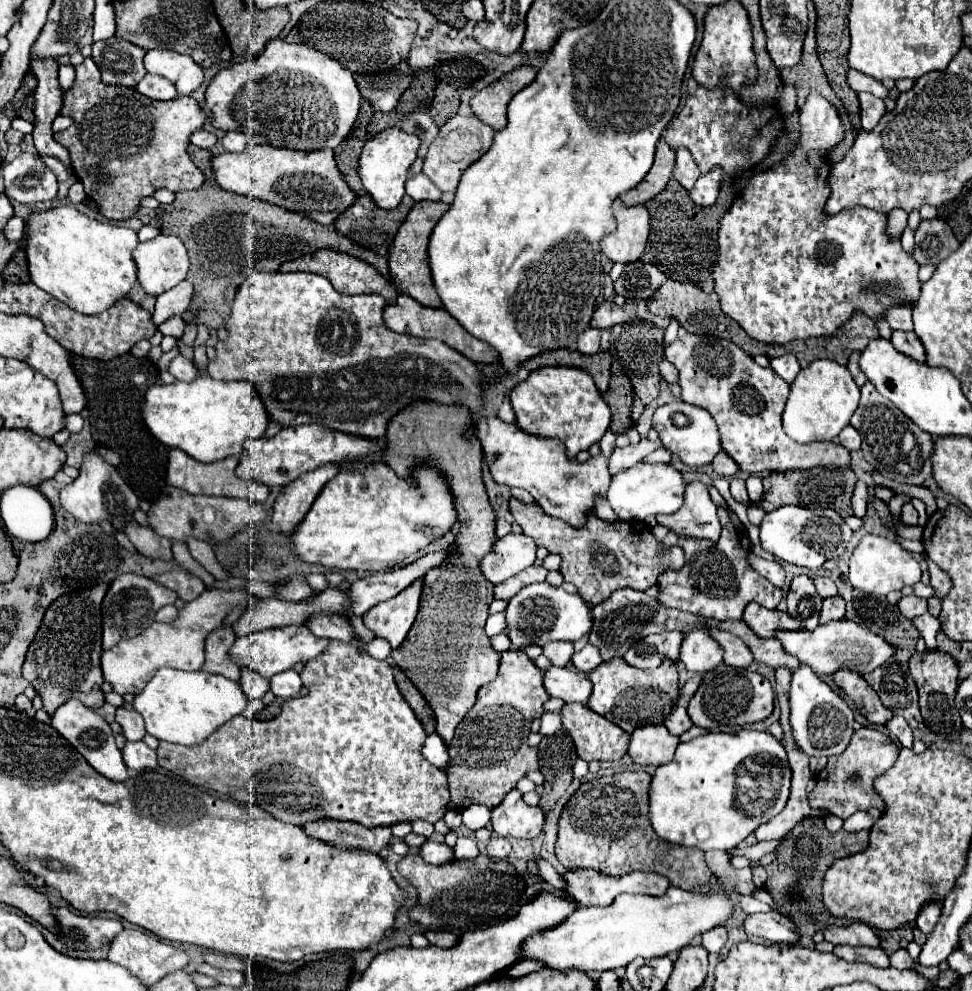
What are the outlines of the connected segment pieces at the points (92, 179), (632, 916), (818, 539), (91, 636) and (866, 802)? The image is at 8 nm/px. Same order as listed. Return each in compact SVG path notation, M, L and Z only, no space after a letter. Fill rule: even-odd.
M87 57L75 67L75 85L65 93L65 103L61 113L73 117L73 125L61 133L55 133L55 141L63 145L71 155L73 171L77 169L77 179L83 183L85 193L99 205L99 213L113 221L125 221L137 215L141 199L151 197L157 189L165 187L173 193L183 189L199 189L203 185L203 175L191 161L187 147L189 137L201 129L207 121L205 109L193 97L175 97L173 101L151 101L135 89L105 85L101 81L99 67Z
M669 887L665 895L621 893L607 907L579 907L555 929L537 933L523 943L523 959L541 959L551 969L567 971L609 971L621 969L631 959L663 957L687 947L697 935L727 923L735 913L735 903L727 891L683 891Z
M779 507L777 511L767 513L761 521L759 531L761 531L761 547L765 551L773 553L777 559L809 569L817 569L825 561L843 555L853 535L849 525L837 511L825 509L821 513L805 507Z
M107 583L91 589L69 591L55 599L41 621L39 631L27 651L23 665L23 677L43 697L43 707L53 713L73 695L91 709L101 707L103 701L103 675L101 675L101 601L107 593Z
M863 727L857 729L847 751L843 751L841 755L833 755L829 757L827 767L817 775L817 785L815 789L809 793L809 805L815 809L825 809L827 813L833 813L841 819L851 817L855 811L869 811L869 809L877 809L879 813L885 811L883 807L883 797L877 795L873 783L879 775L883 775L883 771L887 771L895 759L899 757L899 747L895 745L895 741L891 737L887 737L881 731ZM857 773L859 779L857 783L849 781L849 775Z

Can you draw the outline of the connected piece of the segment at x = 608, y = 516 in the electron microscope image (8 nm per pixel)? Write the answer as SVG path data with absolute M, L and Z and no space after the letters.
M599 497L597 499L597 503L595 503L595 507L593 507L593 513L599 517L599 519L605 519L605 521L617 521L617 515L613 513L613 509L611 509L611 505L607 503L607 499L603 499L603 497Z

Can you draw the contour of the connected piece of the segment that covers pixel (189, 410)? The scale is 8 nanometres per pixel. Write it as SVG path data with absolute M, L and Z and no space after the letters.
M197 377L193 383L175 381L171 385L155 385L147 389L143 405L143 421L157 441L167 447L179 447L201 463L213 463L229 455L243 455L245 439L263 437L269 417L251 383L217 381Z

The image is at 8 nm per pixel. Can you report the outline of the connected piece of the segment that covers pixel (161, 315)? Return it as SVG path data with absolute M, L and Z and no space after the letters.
M181 281L177 287L173 287L171 291L165 291L157 297L157 305L155 305L155 313L153 313L153 323L161 325L163 321L167 321L167 309L171 313L183 313L187 311L189 303L193 297L193 287L189 281Z

